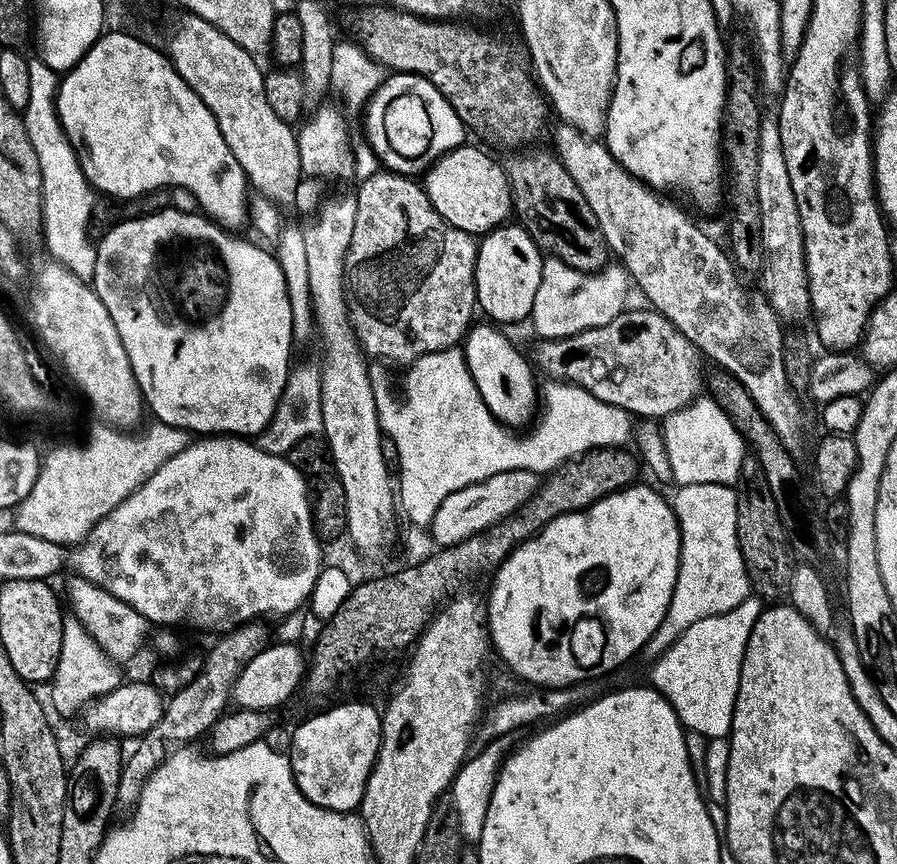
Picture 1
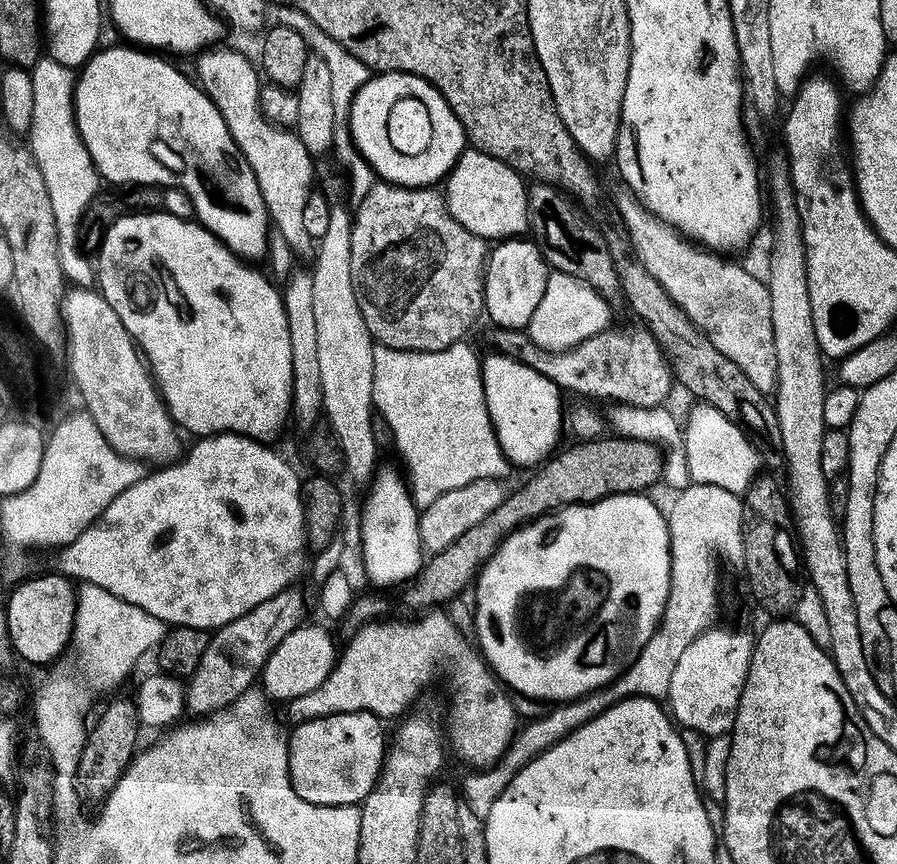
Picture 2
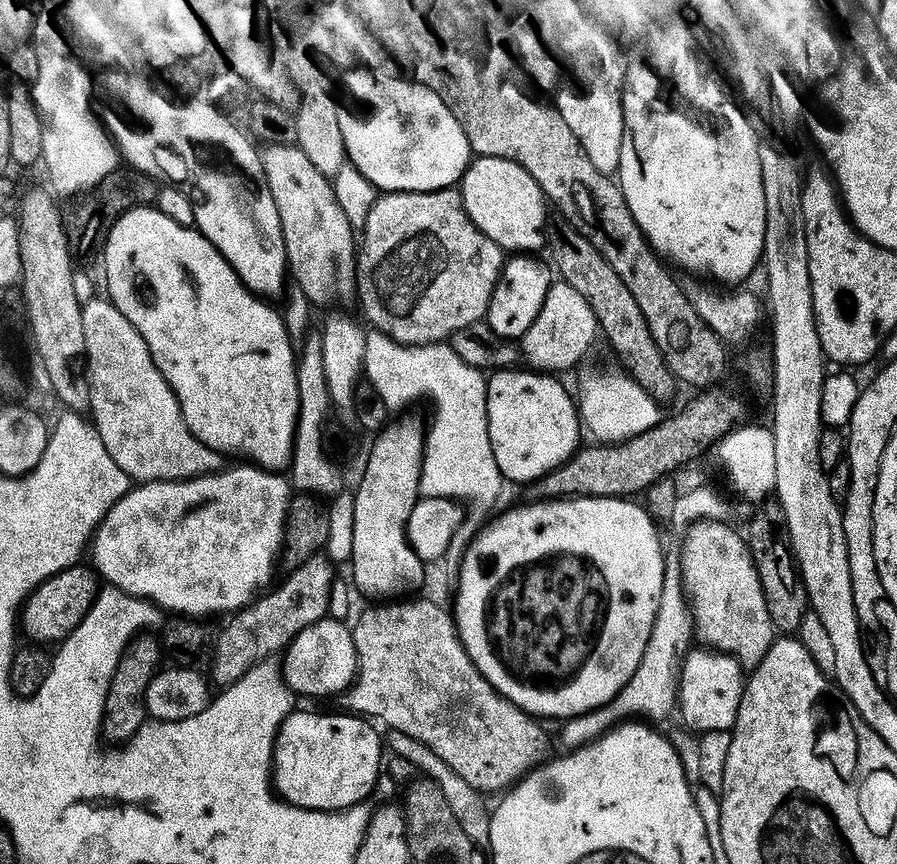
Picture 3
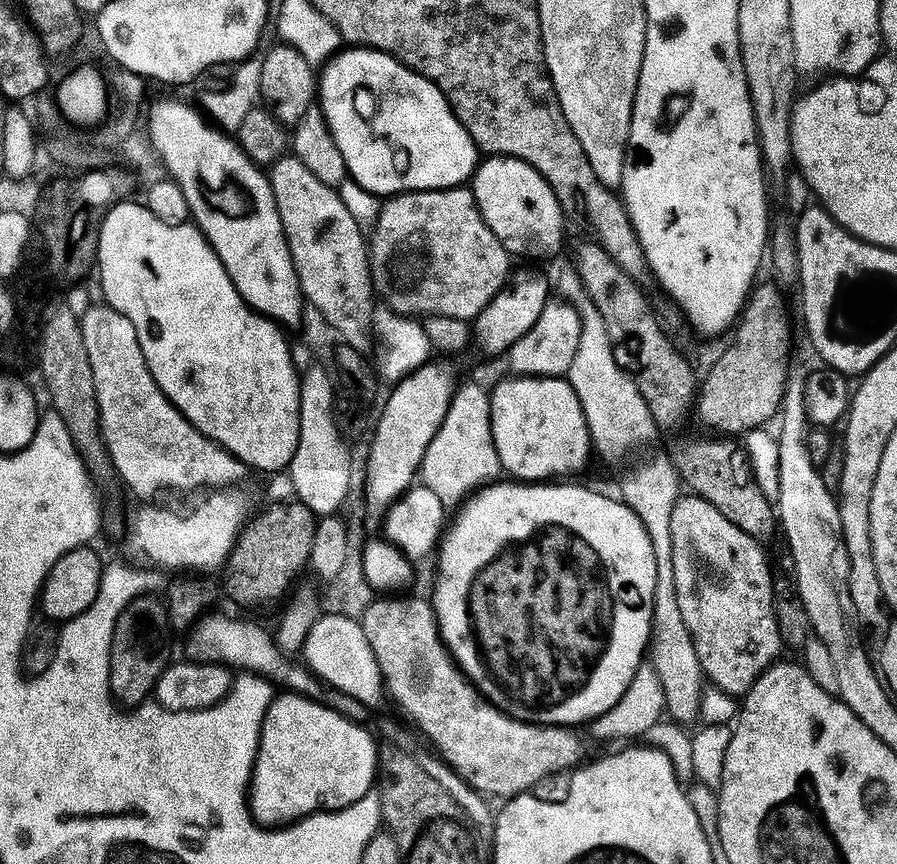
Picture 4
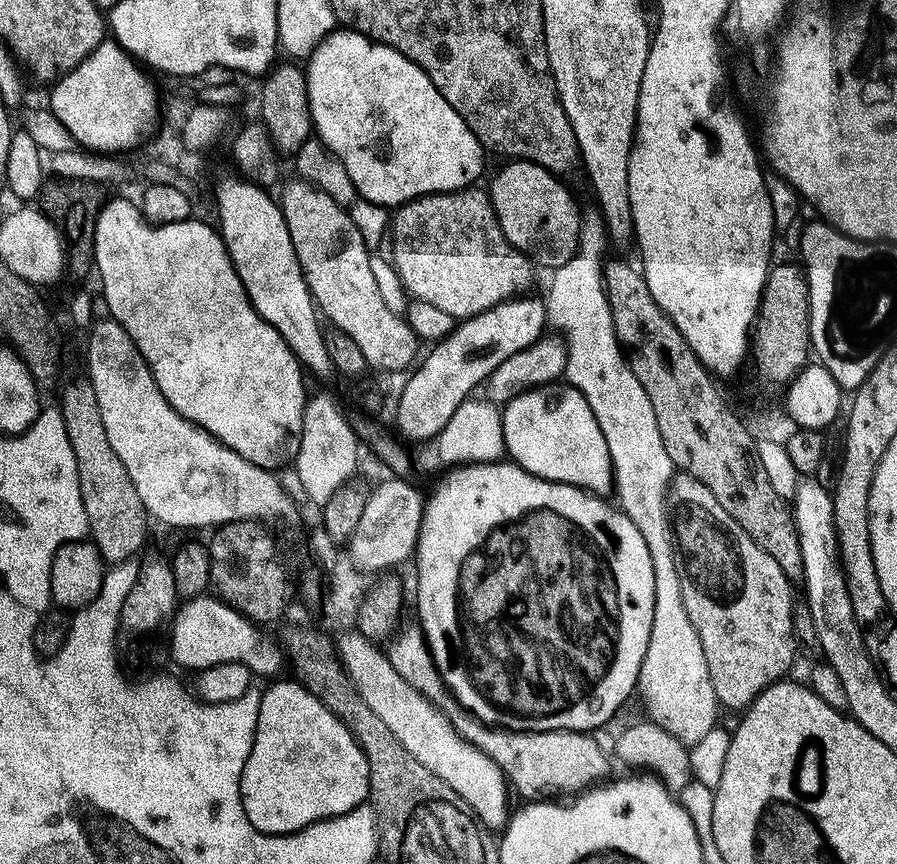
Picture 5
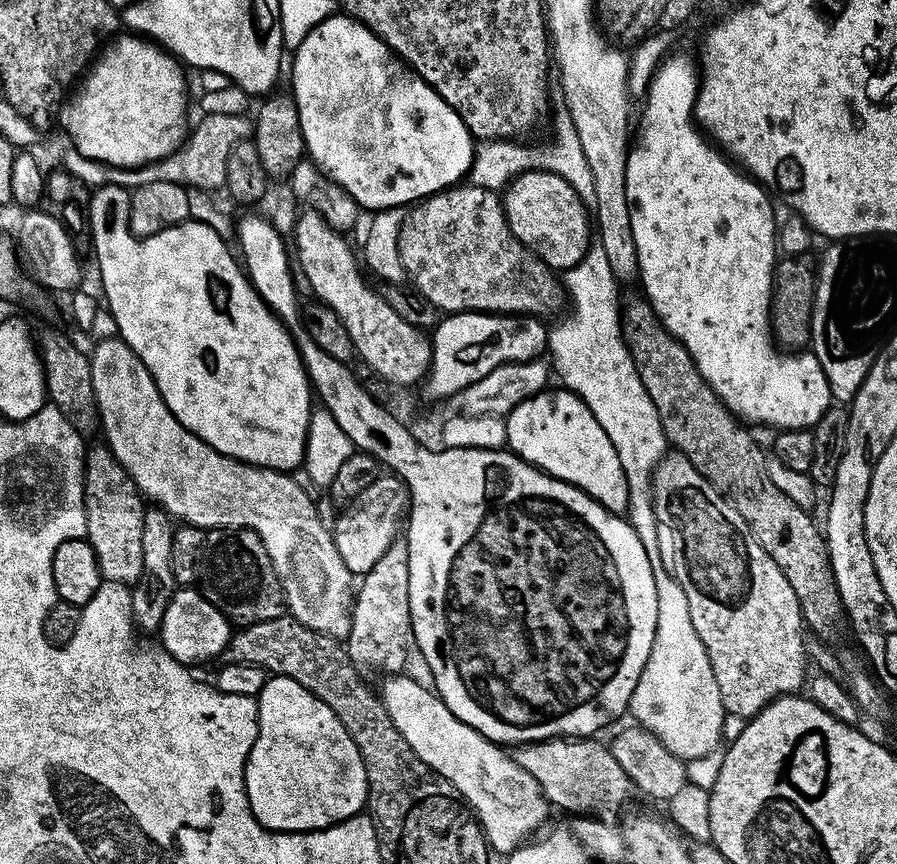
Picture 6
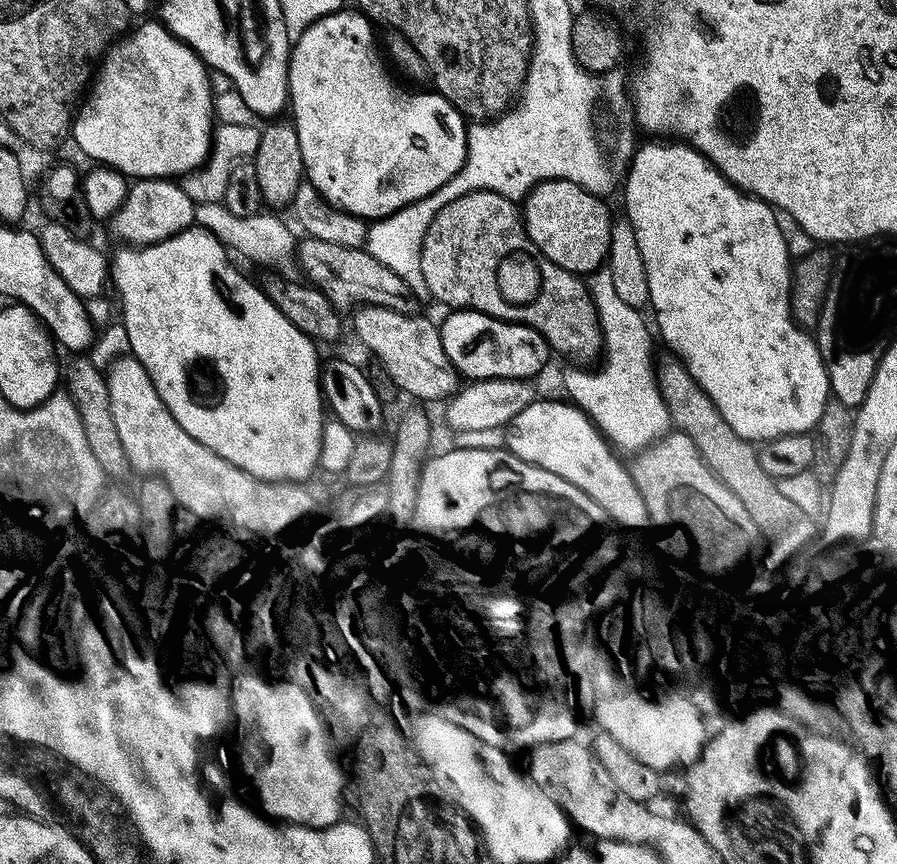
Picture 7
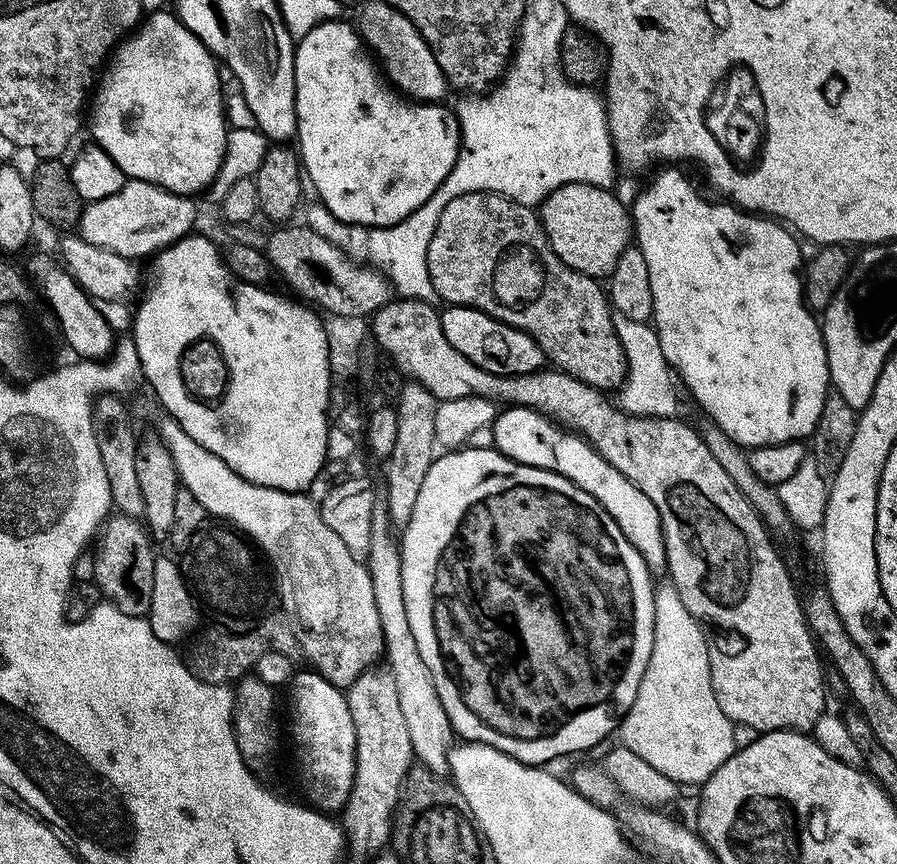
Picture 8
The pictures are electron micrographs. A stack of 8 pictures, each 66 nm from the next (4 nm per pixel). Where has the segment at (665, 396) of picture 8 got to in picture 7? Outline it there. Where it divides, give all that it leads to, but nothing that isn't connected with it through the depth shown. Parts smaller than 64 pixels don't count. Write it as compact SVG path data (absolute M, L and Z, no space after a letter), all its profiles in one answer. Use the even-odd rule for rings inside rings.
M608 271L591 273L586 283L596 303L604 365L597 372L587 372L584 366L572 366L564 376L567 399L587 412L589 420L621 453L635 454L665 435L672 424L672 416L656 384L652 336L647 322L640 317L643 316L641 309L626 306L626 302L618 298Z

